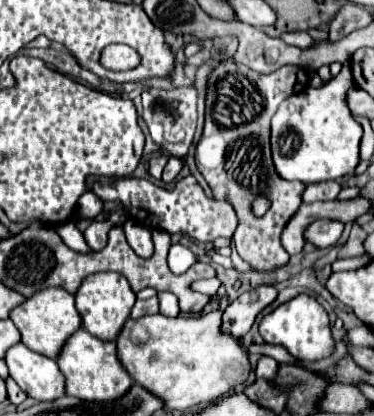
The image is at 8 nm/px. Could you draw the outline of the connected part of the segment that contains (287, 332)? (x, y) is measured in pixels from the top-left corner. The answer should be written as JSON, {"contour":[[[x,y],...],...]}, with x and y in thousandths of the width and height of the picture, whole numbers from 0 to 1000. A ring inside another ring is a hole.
{"contour":[[[799,707],[783,721],[751,731],[725,755],[703,760],[693,779],[693,803],[719,827],[762,832],[783,861],[810,870],[842,870],[880,861],[896,846],[896,813],[885,803],[885,779],[869,740],[848,726],[848,716],[826,707]]]}

